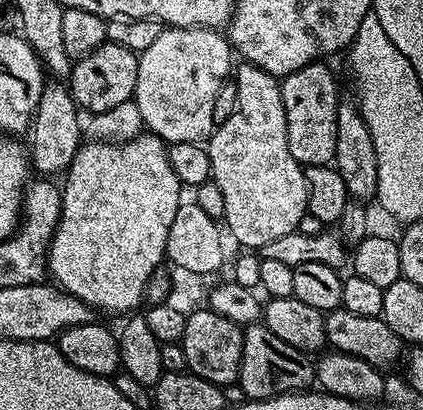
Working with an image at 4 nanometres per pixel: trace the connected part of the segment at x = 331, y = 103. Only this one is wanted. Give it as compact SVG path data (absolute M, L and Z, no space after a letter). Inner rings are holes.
M307 64L280 80L282 106L286 110L286 142L290 142L290 154L301 166L331 165L336 158L336 110L342 97L336 93L336 76L326 65Z

